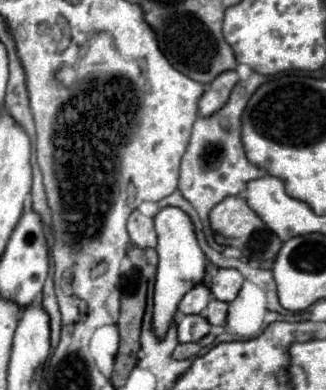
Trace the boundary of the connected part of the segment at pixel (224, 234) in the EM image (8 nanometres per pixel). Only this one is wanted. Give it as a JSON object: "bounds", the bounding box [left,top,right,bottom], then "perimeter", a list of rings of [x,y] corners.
{"bounds":[211,195,281,261],"perimeter":[[[233,195],[233,197],[227,197],[225,201],[221,201],[211,211],[211,225],[213,225],[217,243],[237,247],[243,253],[243,257],[247,257],[249,261],[251,259],[257,259],[257,261],[273,259],[273,255],[281,249],[279,237],[267,229],[267,225],[261,221],[261,217],[247,205],[245,197],[241,197],[241,195]]]}

